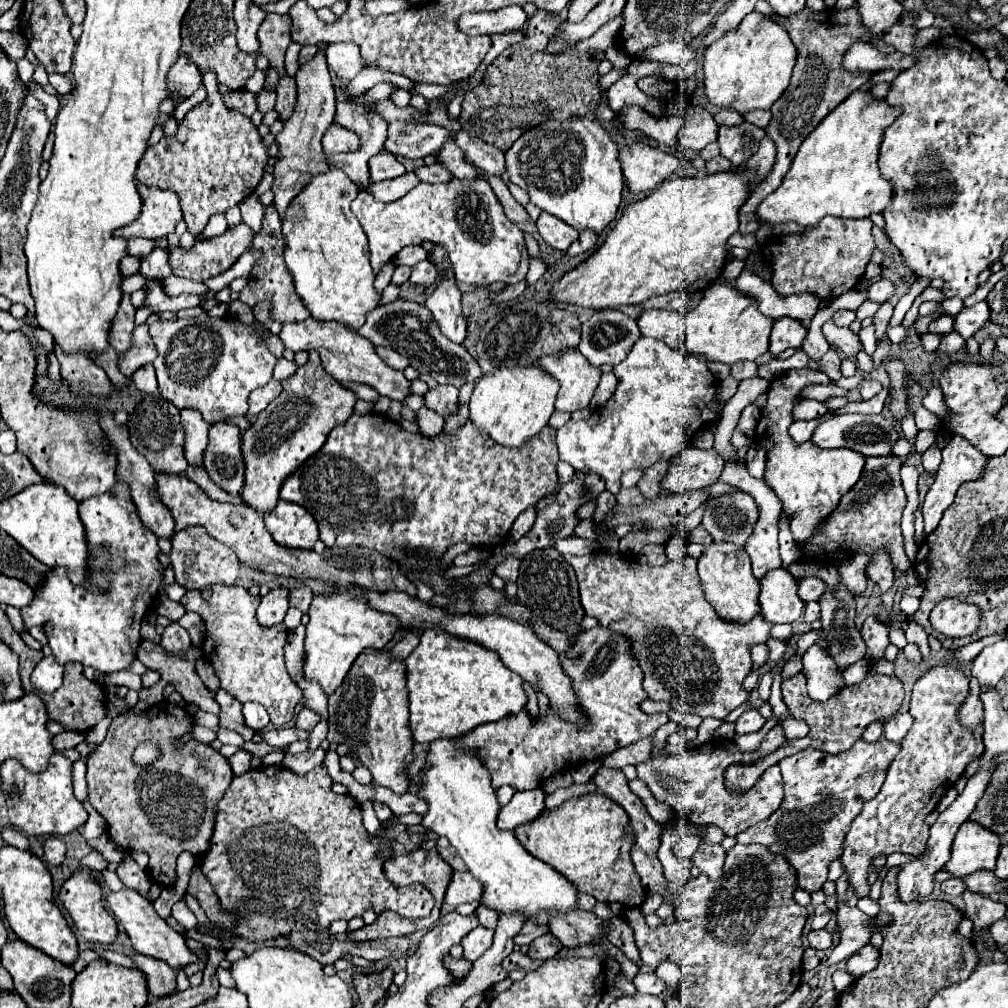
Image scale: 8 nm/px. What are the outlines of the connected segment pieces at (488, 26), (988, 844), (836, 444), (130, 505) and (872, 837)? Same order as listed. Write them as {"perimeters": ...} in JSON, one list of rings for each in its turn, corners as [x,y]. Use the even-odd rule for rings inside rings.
{"perimeters":[[[[508,6],[494,12],[472,12],[462,14],[458,26],[468,36],[478,34],[506,34],[506,32],[522,32],[528,14],[520,6]]],[[[966,820],[960,830],[956,832],[956,840],[952,842],[952,856],[948,860],[948,864],[944,864],[944,870],[952,876],[968,876],[976,870],[994,870],[996,866],[996,856],[998,856],[998,850],[1000,850],[1000,836],[994,834],[994,832],[988,832],[988,828],[972,822],[972,820]]],[[[862,414],[834,416],[832,420],[822,422],[812,436],[812,442],[818,444],[820,448],[850,448],[850,450],[860,452],[864,456],[890,456],[892,446],[898,440],[900,440],[900,432],[892,420],[876,416],[868,422],[868,416],[862,416]]],[[[118,480],[110,492],[84,500],[78,512],[86,528],[86,544],[88,544],[86,582],[76,586],[70,582],[66,568],[52,568],[48,572],[48,578],[44,578],[44,584],[40,584],[40,588],[34,590],[32,604],[28,604],[28,608],[22,608],[20,614],[26,628],[42,626],[56,662],[60,664],[80,662],[84,666],[96,668],[102,674],[112,674],[116,670],[124,670],[136,658],[136,648],[140,644],[142,618],[146,616],[148,608],[152,608],[158,596],[158,588],[164,580],[164,566],[158,560],[158,554],[160,554],[158,538],[144,528],[136,512],[136,504],[130,496],[130,486],[124,480]],[[94,586],[102,592],[92,592]]],[[[940,664],[936,668],[930,668],[912,688],[912,700],[910,700],[910,714],[914,716],[914,724],[908,730],[908,734],[902,740],[902,750],[894,758],[894,762],[888,768],[886,782],[882,790],[864,804],[862,812],[852,822],[852,828],[844,840],[844,854],[842,864],[846,872],[850,874],[850,884],[854,884],[858,898],[868,896],[870,884],[868,884],[868,866],[876,854],[892,854],[892,852],[906,852],[906,854],[922,854],[926,840],[928,840],[928,826],[924,824],[924,818],[928,812],[936,808],[944,792],[948,792],[956,780],[964,774],[966,766],[980,758],[984,752],[982,744],[982,728],[976,732],[966,732],[956,722],[956,710],[968,696],[968,678],[962,674],[960,666],[946,666]]]]}

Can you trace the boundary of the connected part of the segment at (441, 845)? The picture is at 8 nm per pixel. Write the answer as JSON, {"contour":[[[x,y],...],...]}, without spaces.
{"contour":[[[440,836],[436,840],[436,848],[438,848],[438,854],[454,868],[454,870],[460,870],[460,872],[466,872],[466,864],[460,860],[460,856],[454,852],[454,848],[448,844],[448,840],[444,836]]]}

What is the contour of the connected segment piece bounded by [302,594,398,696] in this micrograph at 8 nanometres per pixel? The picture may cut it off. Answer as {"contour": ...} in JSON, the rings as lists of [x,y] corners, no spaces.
{"contour":[[[346,594],[314,596],[308,616],[310,616],[310,620],[306,624],[306,650],[304,650],[304,666],[302,666],[304,678],[316,680],[326,696],[330,696],[342,684],[344,676],[348,674],[352,662],[356,660],[356,656],[360,652],[364,652],[366,648],[384,648],[392,640],[394,632],[398,630],[398,620],[394,616],[376,612],[370,606],[366,606],[366,602],[362,598],[354,598],[354,596],[346,596]]]}

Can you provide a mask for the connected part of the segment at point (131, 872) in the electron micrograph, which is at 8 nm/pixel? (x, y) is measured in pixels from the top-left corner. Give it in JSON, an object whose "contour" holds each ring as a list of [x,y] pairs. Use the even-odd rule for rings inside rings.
{"contour":[[[124,852],[122,860],[120,860],[120,864],[118,864],[116,874],[120,876],[120,880],[122,880],[126,886],[136,888],[142,896],[148,894],[148,888],[150,888],[150,884],[152,884],[152,878],[134,862],[134,858],[132,858],[128,852]]]}

